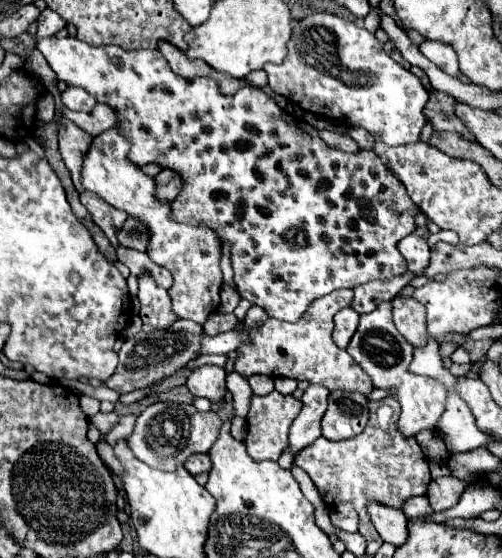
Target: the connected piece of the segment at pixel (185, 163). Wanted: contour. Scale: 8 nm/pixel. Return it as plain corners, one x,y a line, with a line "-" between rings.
55,36
37,40
37,48
45,56
51,70
57,74
61,82
87,90
97,102
107,104
115,110
117,128
121,136
125,136
131,144
127,152
127,160
131,160
137,166
145,166
153,162
181,176
183,186
171,204
171,218
175,222
185,222
185,224
205,224
217,234
221,244
231,246
231,266
233,266
233,280
235,280
237,292
241,294
241,298
249,300
253,306
261,306
269,314
269,318
277,318
283,322
297,322
315,298
321,298
339,288
353,288
369,280
387,280
387,278
395,278
407,272
407,264
401,252
397,250
397,242
413,232
415,228
413,216
417,208
407,196
405,186
385,168
385,164
373,150
361,150
359,154
347,154
341,150
333,150
319,138
319,132
313,126
307,126
301,120
287,114
285,110
281,110
275,104
275,100
267,96
263,90
245,86
237,94
227,96
219,90
217,82
211,78
187,80
187,78
173,74
173,70
169,68
169,64
165,64
165,58
161,56
159,50
123,50
119,46
89,46
77,38
55,38

